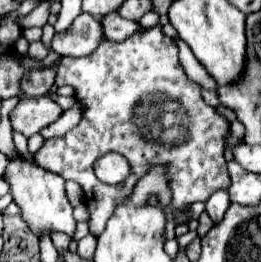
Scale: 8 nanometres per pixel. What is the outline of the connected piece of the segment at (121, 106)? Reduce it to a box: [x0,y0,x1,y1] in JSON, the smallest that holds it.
[34,26,230,238]

